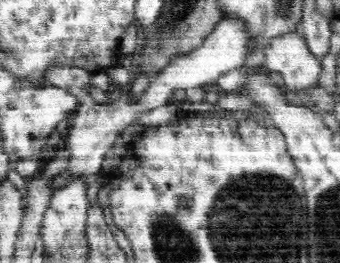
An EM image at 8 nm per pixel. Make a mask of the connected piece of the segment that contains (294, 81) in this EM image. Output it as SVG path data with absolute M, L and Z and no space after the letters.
M298 31L271 40L264 54L266 69L281 73L287 90L318 85L321 61L311 55L307 42Z

